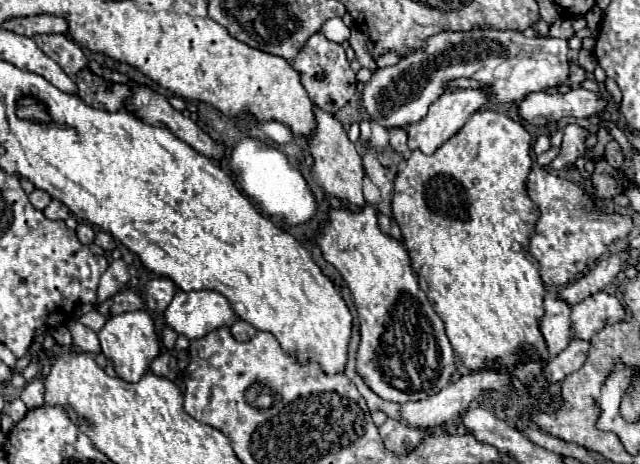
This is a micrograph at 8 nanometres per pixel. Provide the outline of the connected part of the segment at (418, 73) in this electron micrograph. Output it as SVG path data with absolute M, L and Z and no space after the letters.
M467 30L467 32L439 32L425 40L423 50L411 50L407 56L403 56L395 66L377 68L369 82L365 82L361 100L365 106L365 112L369 114L369 120L379 122L383 128L407 128L419 118L425 118L427 108L435 98L449 92L445 86L447 82L453 82L457 78L473 78L485 86L485 92L489 98L493 98L497 104L505 102L519 102L531 92L539 92L551 86L559 86L567 82L569 78L569 60L567 60L567 40L557 38L527 38L523 32L517 30Z

